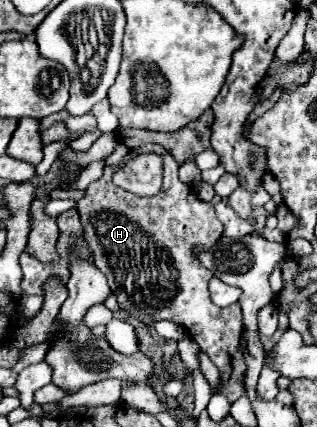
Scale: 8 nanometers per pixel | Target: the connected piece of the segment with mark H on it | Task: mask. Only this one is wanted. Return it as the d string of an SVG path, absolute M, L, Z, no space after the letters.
M152 144L152 152L164 158L162 190L152 198L134 196L112 184L110 166L106 166L102 178L94 180L86 188L84 198L78 200L76 204L76 208L80 210L80 222L84 226L84 240L88 242L94 254L94 264L106 274L108 284L114 296L118 298L120 308L146 326L152 326L156 320L170 320L186 328L188 336L200 346L200 350L204 350L210 356L210 360L220 372L220 384L212 388L212 394L222 394L228 398L230 404L234 404L240 396L244 396L244 378L248 370L248 366L244 364L244 354L240 350L243 331L241 307L238 302L225 308L212 304L210 294L208 294L208 282L212 278L212 272L200 266L190 252L192 246L208 248L208 244L214 244L214 240L220 240L224 226L214 216L212 204L200 200L198 194L194 194L196 192L194 186L180 182L178 162L174 160L174 156L160 144Z

